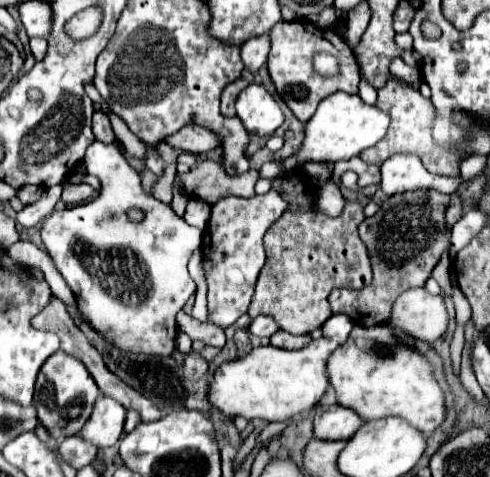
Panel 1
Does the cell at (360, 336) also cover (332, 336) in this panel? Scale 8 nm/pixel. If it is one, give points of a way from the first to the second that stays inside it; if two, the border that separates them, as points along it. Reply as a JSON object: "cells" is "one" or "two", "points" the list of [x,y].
{"cells":"two","points":[[330,387],[328,373],[326,372],[327,359],[335,349],[339,348],[339,345],[342,345],[347,340],[354,325]]}

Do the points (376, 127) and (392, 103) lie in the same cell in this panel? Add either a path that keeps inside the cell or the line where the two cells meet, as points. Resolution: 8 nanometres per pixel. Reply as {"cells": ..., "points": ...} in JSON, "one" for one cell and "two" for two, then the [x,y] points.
{"cells":"two","points":[[359,156],[365,149],[379,144],[379,141],[382,141],[383,137],[387,134],[387,129],[390,125],[389,114],[374,106]]}

